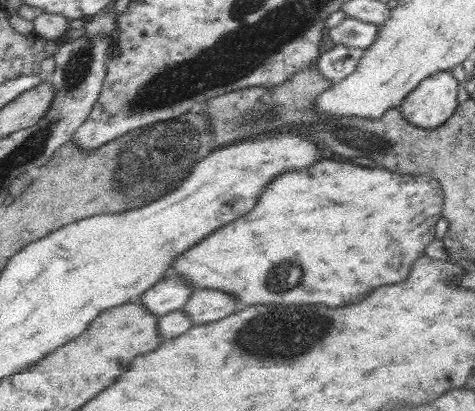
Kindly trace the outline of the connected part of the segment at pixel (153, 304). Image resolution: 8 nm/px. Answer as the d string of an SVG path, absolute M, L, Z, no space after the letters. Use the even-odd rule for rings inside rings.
M173 272L153 286L141 301L152 314L161 319L168 314L183 311L191 301L192 291L191 284L182 275Z

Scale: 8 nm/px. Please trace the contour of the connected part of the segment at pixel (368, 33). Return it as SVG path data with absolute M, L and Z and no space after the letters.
M346 17L336 27L328 32L332 42L336 45L344 45L358 48L368 48L377 37L379 25L360 22L355 18Z

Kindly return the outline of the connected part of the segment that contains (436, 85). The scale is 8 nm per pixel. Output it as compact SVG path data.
M451 71L434 73L420 82L398 109L414 126L436 128L454 114L459 87Z

